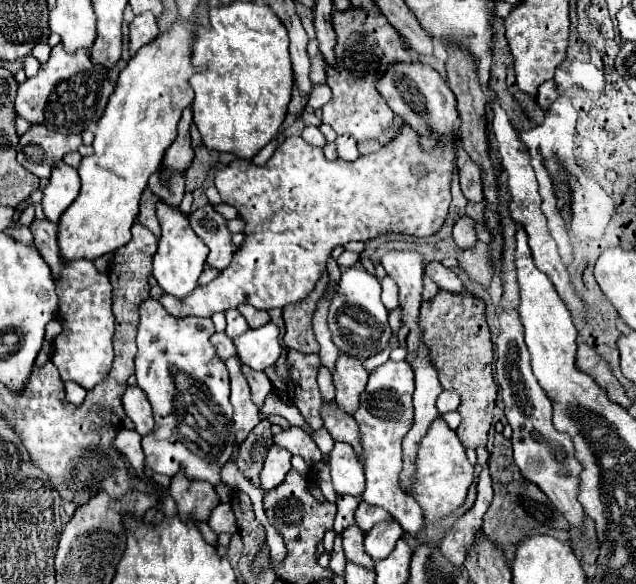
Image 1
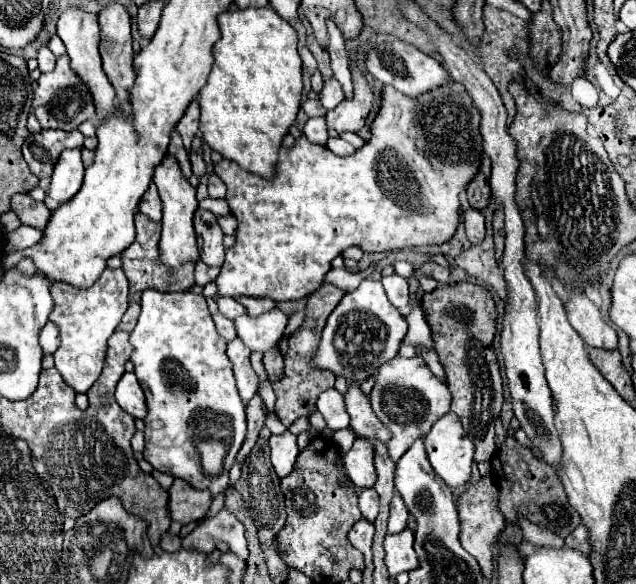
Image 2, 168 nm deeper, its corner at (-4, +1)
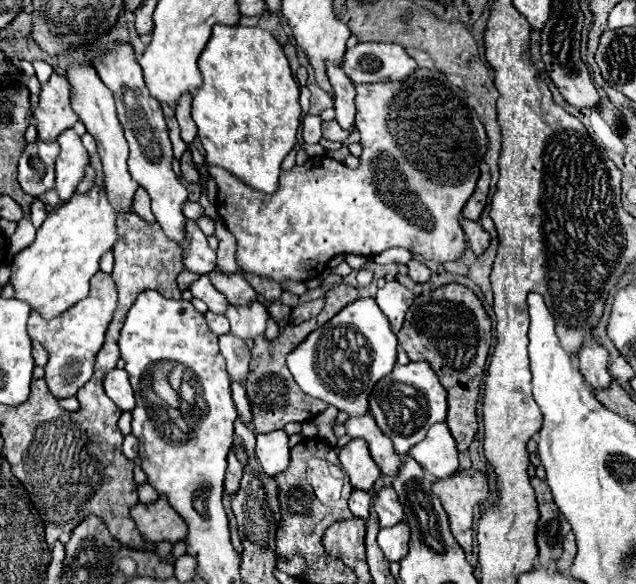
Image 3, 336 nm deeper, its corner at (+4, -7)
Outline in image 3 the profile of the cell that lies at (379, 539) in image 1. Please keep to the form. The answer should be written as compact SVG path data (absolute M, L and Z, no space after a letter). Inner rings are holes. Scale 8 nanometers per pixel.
M385 484L381 490L377 490L373 494L371 506L375 508L375 512L379 516L379 524L383 528L395 526L397 522L403 520L403 506L399 504L399 498L395 496L395 490L391 488L391 484Z

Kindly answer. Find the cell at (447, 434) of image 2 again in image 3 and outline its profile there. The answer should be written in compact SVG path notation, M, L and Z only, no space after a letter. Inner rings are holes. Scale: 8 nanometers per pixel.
M445 422L431 426L425 440L415 444L407 456L417 460L435 480L447 478L455 472L455 468L459 468L457 446Z

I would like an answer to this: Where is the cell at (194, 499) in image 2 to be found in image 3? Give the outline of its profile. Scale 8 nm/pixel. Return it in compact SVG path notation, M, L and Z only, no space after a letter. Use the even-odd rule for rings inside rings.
M159 498L153 504L135 504L131 508L131 518L137 524L143 540L149 544L157 542L179 542L187 534L187 524L183 518L169 506L165 498Z

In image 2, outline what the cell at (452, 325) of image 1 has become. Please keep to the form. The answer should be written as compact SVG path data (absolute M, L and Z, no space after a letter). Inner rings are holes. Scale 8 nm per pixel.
M471 282L457 286L439 286L431 294L423 294L423 312L433 330L435 352L443 364L453 396L451 412L455 412L475 444L475 462L489 462L495 452L495 420L503 404L503 384L499 364L493 352L497 310L491 294Z

